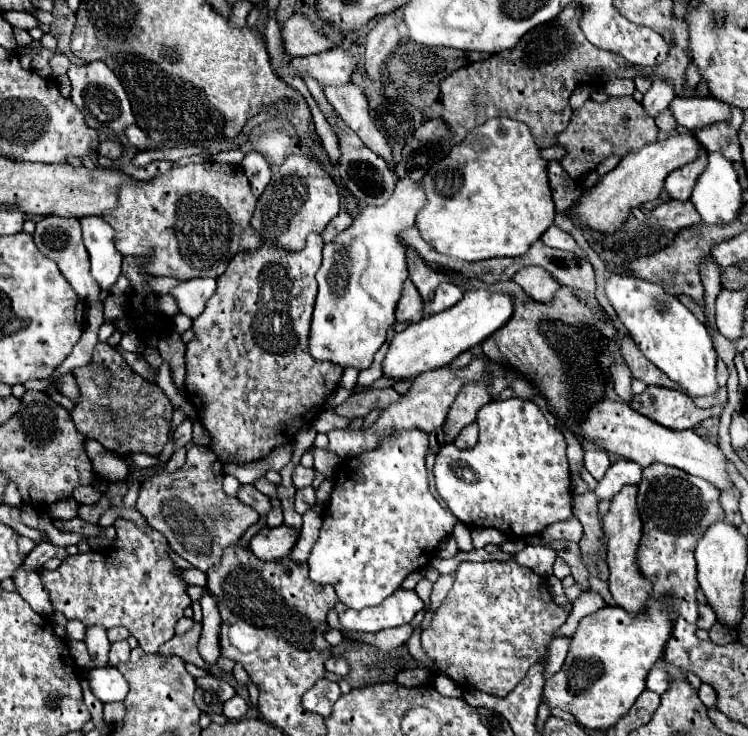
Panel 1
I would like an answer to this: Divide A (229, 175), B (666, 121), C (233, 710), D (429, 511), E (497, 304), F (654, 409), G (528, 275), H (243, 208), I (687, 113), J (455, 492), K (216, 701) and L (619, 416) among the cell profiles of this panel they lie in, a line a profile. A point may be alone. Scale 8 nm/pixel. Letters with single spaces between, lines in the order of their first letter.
A H
B
C
D
E
F
G
I
J
K
L

